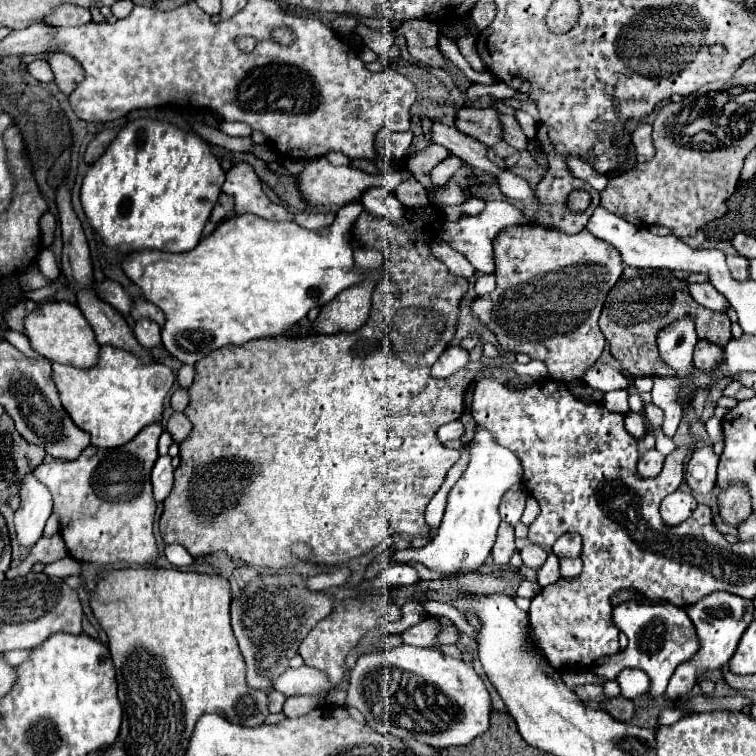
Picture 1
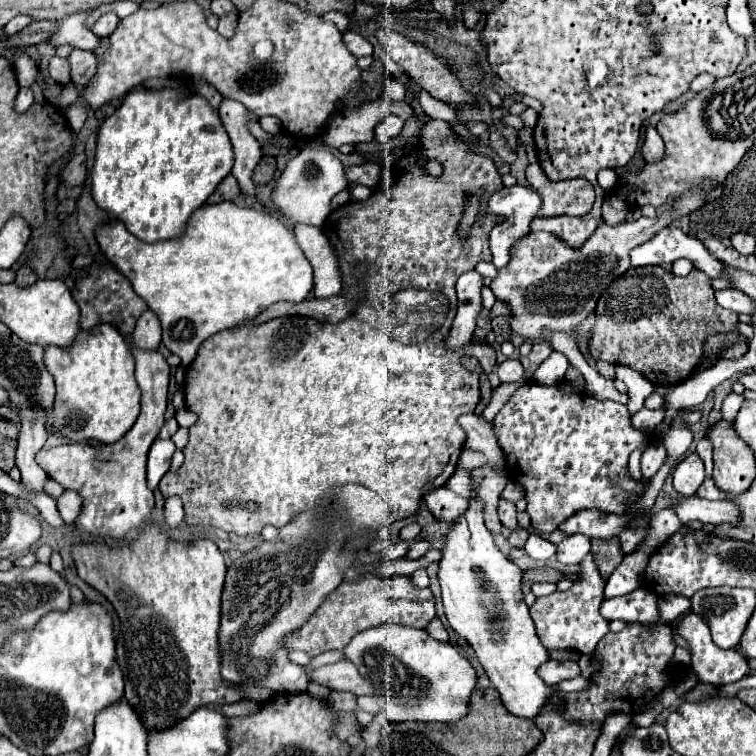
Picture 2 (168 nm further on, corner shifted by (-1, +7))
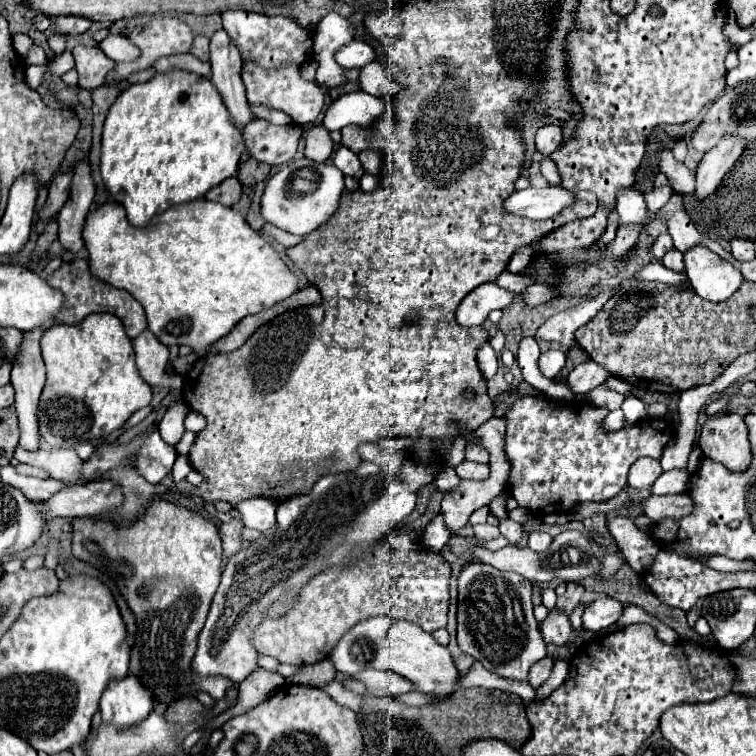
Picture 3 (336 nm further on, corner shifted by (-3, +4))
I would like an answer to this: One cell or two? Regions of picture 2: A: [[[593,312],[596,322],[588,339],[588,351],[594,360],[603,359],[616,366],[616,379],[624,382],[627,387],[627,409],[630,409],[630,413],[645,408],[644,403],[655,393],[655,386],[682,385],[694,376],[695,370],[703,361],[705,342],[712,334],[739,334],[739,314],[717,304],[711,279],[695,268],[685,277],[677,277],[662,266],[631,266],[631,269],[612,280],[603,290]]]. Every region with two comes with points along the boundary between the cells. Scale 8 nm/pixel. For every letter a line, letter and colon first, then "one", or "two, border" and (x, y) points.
A: two, border (616, 366), (618, 364), (630, 366), (655, 385)

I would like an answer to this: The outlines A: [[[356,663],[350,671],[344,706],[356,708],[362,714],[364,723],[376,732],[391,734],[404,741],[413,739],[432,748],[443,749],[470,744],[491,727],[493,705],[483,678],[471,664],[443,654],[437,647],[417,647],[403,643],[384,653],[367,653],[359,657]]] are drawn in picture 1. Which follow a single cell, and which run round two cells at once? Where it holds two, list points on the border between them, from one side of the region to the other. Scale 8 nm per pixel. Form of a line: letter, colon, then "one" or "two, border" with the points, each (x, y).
A: one

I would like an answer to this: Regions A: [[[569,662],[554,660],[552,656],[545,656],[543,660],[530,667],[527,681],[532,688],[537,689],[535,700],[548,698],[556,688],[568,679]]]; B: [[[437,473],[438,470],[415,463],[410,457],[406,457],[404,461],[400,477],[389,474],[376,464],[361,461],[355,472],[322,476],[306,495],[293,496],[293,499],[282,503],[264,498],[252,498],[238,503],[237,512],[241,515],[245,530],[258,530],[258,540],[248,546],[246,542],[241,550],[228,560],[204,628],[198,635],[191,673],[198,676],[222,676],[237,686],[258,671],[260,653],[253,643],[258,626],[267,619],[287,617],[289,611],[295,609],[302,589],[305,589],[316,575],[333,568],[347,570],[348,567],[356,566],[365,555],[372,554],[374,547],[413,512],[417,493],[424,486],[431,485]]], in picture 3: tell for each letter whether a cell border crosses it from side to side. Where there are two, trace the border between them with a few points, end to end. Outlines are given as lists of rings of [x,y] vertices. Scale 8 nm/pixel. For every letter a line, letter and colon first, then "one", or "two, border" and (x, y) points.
A: two, border (555, 660), (548, 678), (537, 689)
B: two, border (277, 503), (274, 526), (269, 531), (258, 534)

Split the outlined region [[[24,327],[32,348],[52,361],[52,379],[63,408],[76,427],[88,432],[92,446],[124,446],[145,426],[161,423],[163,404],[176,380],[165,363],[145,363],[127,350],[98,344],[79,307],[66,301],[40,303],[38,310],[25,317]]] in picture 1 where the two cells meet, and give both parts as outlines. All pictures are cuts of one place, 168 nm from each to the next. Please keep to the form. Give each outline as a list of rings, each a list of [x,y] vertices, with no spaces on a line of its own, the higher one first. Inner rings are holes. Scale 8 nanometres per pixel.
[[[55,300],[40,303],[38,310],[25,317],[24,327],[32,348],[42,354],[44,359],[80,370],[89,370],[99,362],[101,345],[98,344],[91,325],[87,323],[87,319],[77,305]]]
[[[101,345],[99,362],[89,370],[57,362],[51,366],[52,379],[68,416],[76,427],[88,432],[92,446],[104,449],[124,446],[145,426],[161,423],[163,404],[176,380],[165,363],[145,363],[135,354],[111,345]]]

